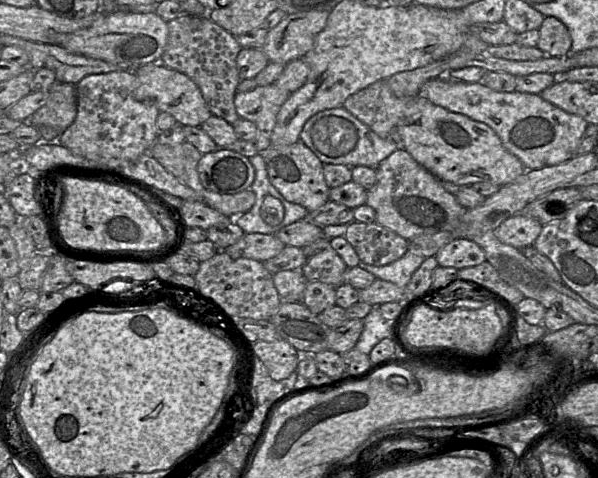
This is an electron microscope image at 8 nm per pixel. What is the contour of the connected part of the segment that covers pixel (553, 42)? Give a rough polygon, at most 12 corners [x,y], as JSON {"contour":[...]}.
{"contour":[[545,17],[537,48],[546,56],[571,53],[567,27]]}

